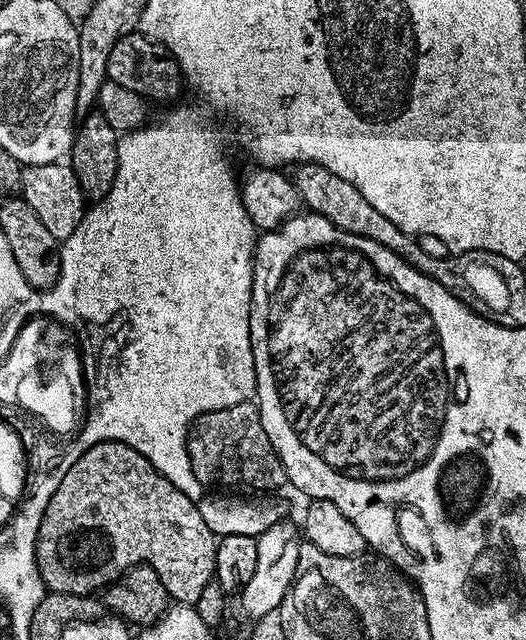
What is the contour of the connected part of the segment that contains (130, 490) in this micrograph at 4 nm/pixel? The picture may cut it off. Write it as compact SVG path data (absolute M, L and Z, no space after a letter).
M105 441L101 444L95 444L89 450L83 452L79 460L75 462L74 468L71 469L70 475L64 475L61 478L61 484L50 499L48 509L45 510L44 517L41 519L40 532L37 534L36 540L36 564L47 590L83 596L98 593L137 564L151 564L158 583L165 589L172 601L194 606L197 598L201 598L201 590L205 590L205 586L209 586L213 582L216 543L217 538L209 530L209 526L205 526L205 518L201 518L201 510L196 501L190 500L185 494L181 494L181 490L177 490L177 486L173 486L173 482L169 482L169 478L165 478L151 464L149 458L145 458L143 453L138 452L133 446L116 441Z

